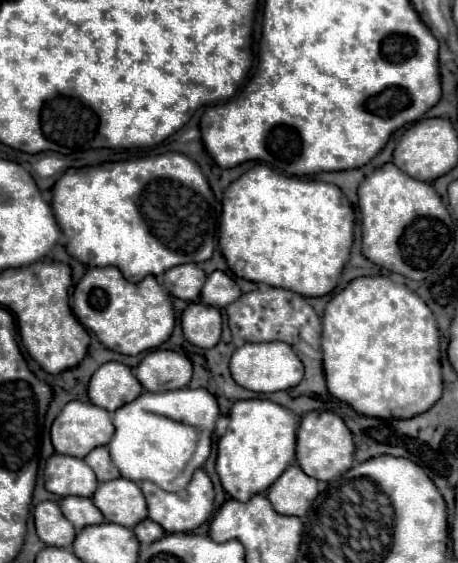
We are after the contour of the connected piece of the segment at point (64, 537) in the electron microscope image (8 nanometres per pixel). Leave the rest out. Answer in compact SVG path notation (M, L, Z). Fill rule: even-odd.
M43 501L33 511L37 535L45 545L53 547L71 547L75 539L75 529L63 517L55 501Z

